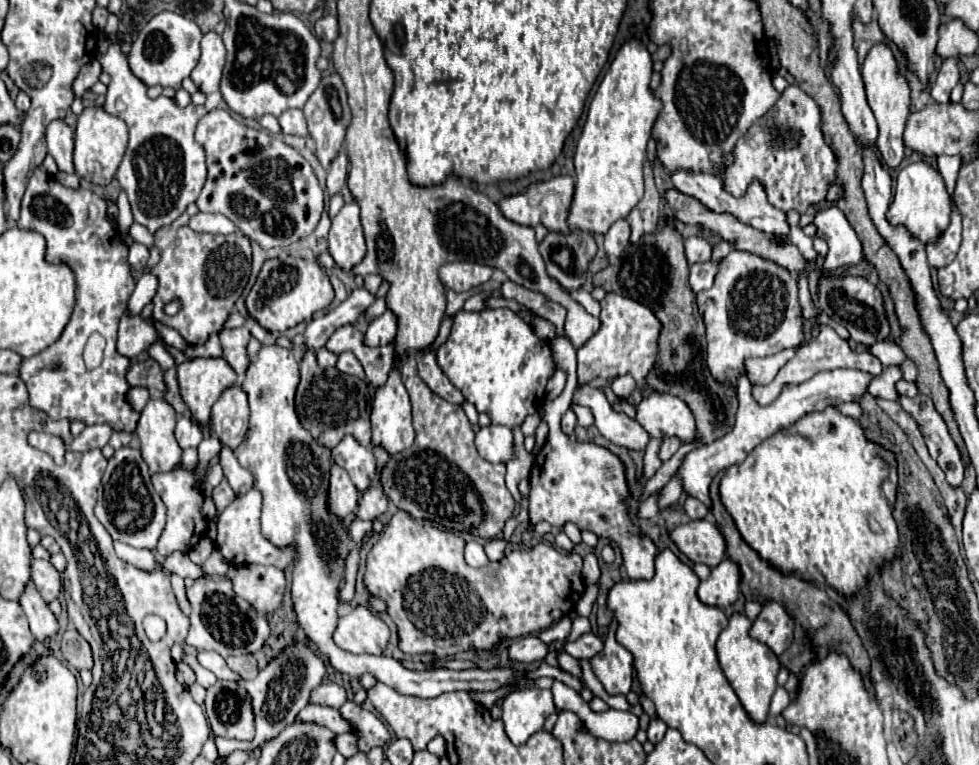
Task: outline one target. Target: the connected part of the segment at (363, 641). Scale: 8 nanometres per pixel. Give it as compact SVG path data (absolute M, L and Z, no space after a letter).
M366 606L352 608L338 620L334 642L338 648L352 654L382 654L390 638L386 622Z

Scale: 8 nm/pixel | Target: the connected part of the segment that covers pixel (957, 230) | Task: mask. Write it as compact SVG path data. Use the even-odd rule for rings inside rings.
M952 202L950 226L932 244L926 246L928 264L932 268L948 266L956 258L956 252L958 252L958 246L960 246L960 234L962 234L962 222L960 222L958 210L954 208L954 202Z

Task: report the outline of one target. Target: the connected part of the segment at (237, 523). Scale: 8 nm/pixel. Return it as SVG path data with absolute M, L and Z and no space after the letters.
M252 488L250 492L238 496L226 512L220 514L218 520L218 550L224 554L228 564L272 564L276 568L286 568L292 564L296 556L296 546L288 544L284 548L274 546L260 532L260 510L262 510L262 494Z

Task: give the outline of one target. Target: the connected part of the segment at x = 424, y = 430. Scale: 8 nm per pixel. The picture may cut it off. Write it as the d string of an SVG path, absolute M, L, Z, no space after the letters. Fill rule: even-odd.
M408 354L408 362L400 366L400 372L412 404L412 424L416 430L416 440L408 450L390 456L390 460L382 468L380 484L386 496L396 508L408 512L416 520L430 520L446 530L470 532L472 536L480 536L484 540L496 538L502 532L504 522L512 516L516 504L504 484L506 464L492 464L478 456L478 450L474 446L474 430L462 406L442 400L420 380L420 376L416 374L416 354Z

